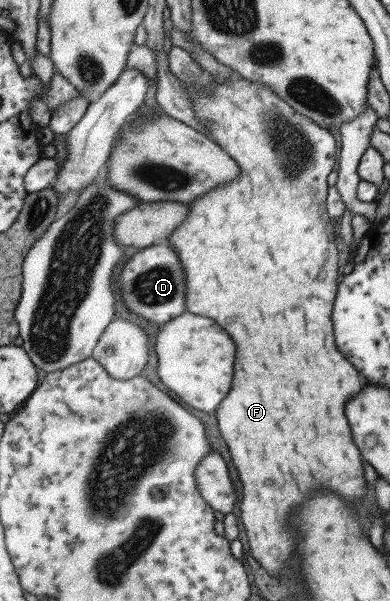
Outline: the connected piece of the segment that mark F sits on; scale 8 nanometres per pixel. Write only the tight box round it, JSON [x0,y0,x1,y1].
[168,45,365,577]

